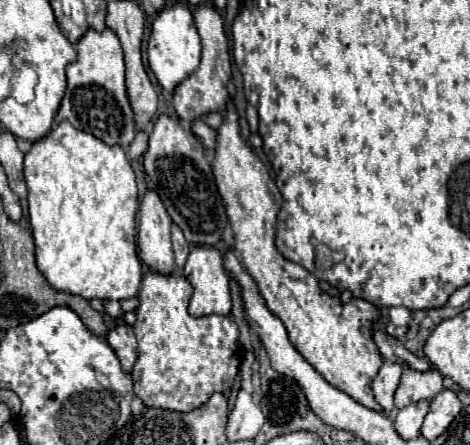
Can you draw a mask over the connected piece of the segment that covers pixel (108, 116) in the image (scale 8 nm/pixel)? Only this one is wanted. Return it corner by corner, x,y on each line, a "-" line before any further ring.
107,28
101,34
87,30
77,44
77,62
67,66
67,92
55,122
71,122
77,130
93,134
109,146
127,148
135,138
135,114
125,86
125,62
119,38

